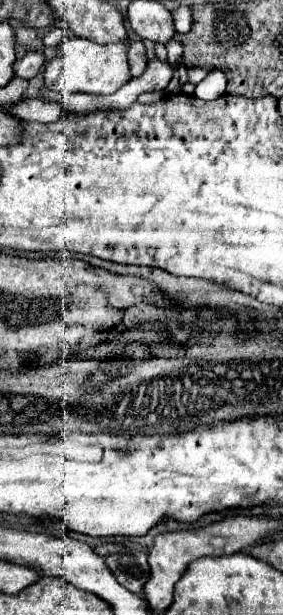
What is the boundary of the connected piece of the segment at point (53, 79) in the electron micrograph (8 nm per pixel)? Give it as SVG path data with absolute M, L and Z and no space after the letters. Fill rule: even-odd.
M73 37L61 43L57 57L45 69L45 85L61 95L69 93L93 93L93 95L109 95L123 87L129 75L129 41L97 45L83 37Z

